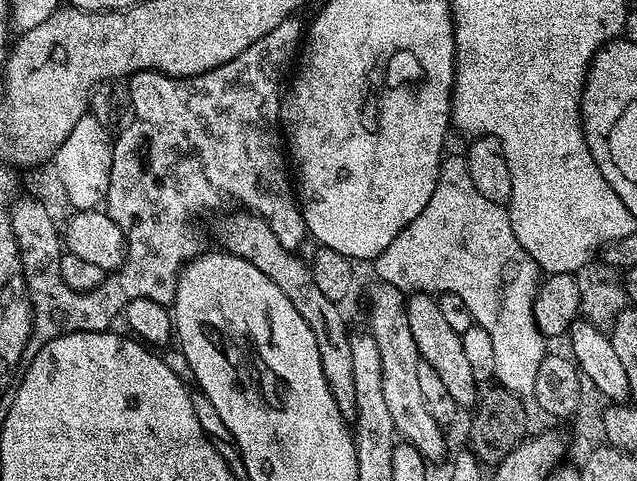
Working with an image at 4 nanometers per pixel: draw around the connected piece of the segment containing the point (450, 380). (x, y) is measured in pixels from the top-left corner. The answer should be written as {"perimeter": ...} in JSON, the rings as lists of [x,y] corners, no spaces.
{"perimeter":[[[412,292],[406,298],[406,321],[410,324],[410,333],[414,336],[414,344],[420,353],[421,362],[428,362],[444,387],[454,396],[457,407],[471,407],[478,398],[478,384],[474,374],[470,372],[470,363],[466,361],[466,352],[462,352],[462,340],[450,323],[442,317],[436,298],[423,292]]]}

